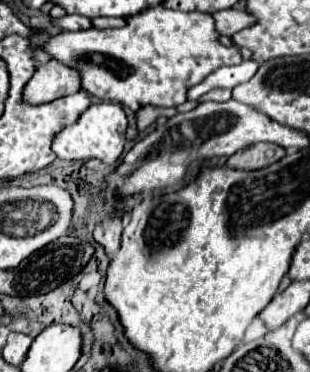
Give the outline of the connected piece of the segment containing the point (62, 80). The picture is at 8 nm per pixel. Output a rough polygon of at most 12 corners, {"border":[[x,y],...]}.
{"border":[[51,59],[37,67],[25,101],[81,91],[79,71]]}

